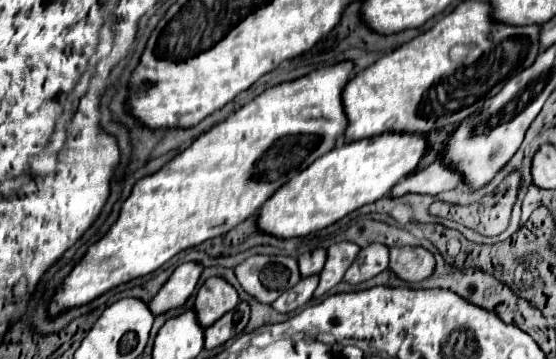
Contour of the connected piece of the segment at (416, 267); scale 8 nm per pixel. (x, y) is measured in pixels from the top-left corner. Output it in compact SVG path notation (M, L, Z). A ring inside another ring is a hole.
M391 247L389 269L407 283L419 283L433 273L435 257L425 247Z

